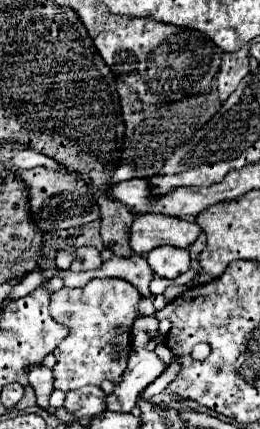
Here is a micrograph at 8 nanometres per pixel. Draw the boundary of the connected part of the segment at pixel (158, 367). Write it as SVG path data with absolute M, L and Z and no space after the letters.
M133 349L123 373L123 381L115 387L111 395L107 395L107 409L117 413L131 413L141 391L149 383L153 383L165 369L167 363L161 361L155 351Z

